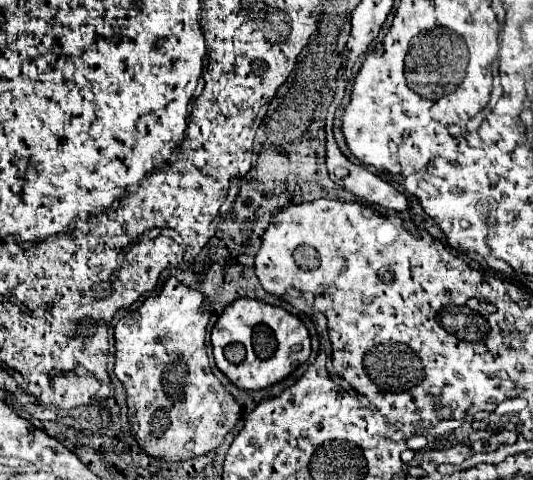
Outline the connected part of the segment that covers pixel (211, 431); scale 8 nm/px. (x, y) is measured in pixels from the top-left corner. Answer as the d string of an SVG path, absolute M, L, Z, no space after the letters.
M168 278L162 292L158 296L150 296L136 310L136 316L126 314L114 328L116 340L116 364L114 374L124 384L128 394L128 420L130 432L140 444L140 448L164 460L188 460L194 456L204 456L222 444L224 436L234 428L240 418L240 406L234 396L220 384L220 380L212 374L204 332L210 314L204 310L204 294L196 288L182 284L178 278Z

